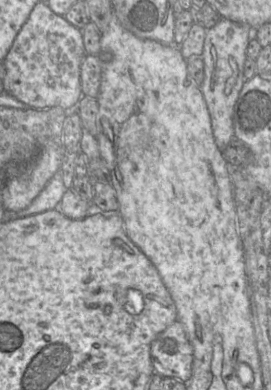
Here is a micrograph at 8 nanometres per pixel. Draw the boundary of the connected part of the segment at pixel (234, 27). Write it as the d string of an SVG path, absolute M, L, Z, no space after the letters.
M220 18L211 28L206 30L205 41L201 58L204 61L204 80L200 85L201 92L206 101L211 118L212 132L218 148L223 151L227 145L235 138L233 114L239 93L245 83L244 64L247 59L246 50L254 30L249 26Z

